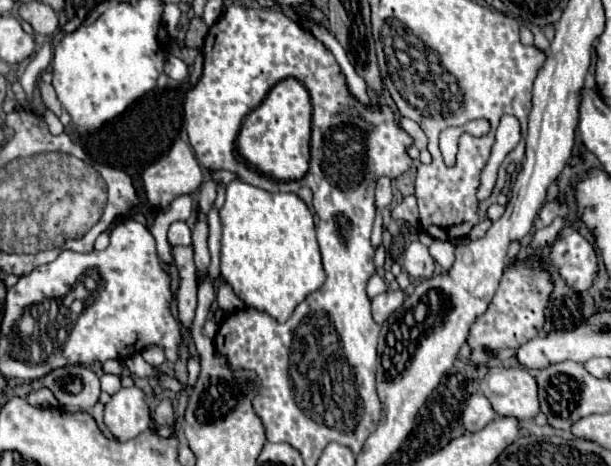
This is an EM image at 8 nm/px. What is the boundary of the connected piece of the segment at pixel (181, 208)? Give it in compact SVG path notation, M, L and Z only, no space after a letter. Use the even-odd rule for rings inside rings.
M179 197L175 203L171 203L167 209L159 211L153 225L149 227L149 233L157 241L159 251L169 251L171 245L167 243L167 229L175 221L189 221L193 217L193 199L191 197Z

